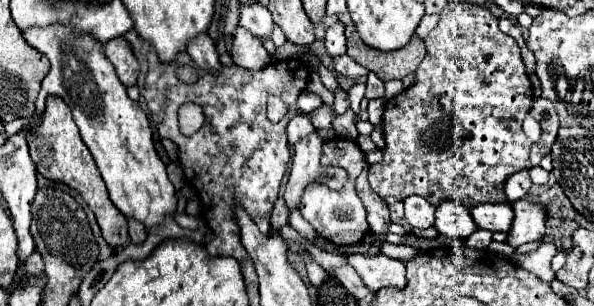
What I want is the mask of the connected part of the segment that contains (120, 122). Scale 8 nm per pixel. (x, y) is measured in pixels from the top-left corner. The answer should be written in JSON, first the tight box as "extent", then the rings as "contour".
{"extent":[23,24,175,228],"contour":[[[65,24],[31,26],[23,30],[23,38],[51,62],[37,102],[43,102],[51,94],[69,102],[81,138],[97,162],[113,204],[125,216],[143,222],[145,228],[161,224],[167,214],[175,212],[175,188],[167,178],[165,164],[155,152],[149,118],[139,102],[127,96],[127,88],[117,78],[113,64],[105,56],[103,44],[91,34],[75,34],[73,28]]]}

